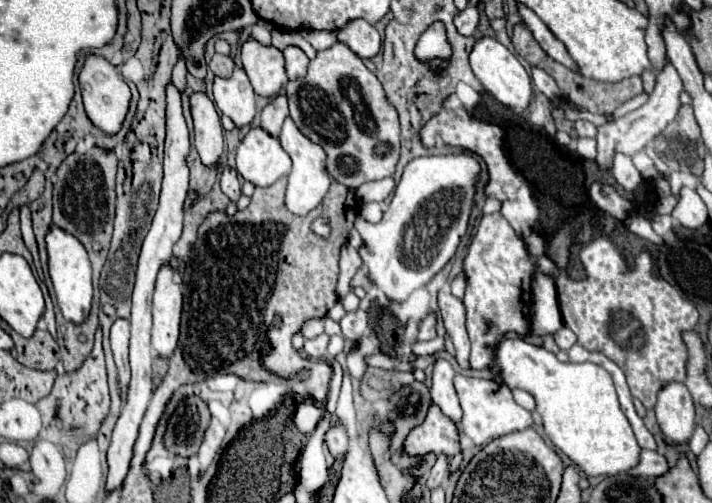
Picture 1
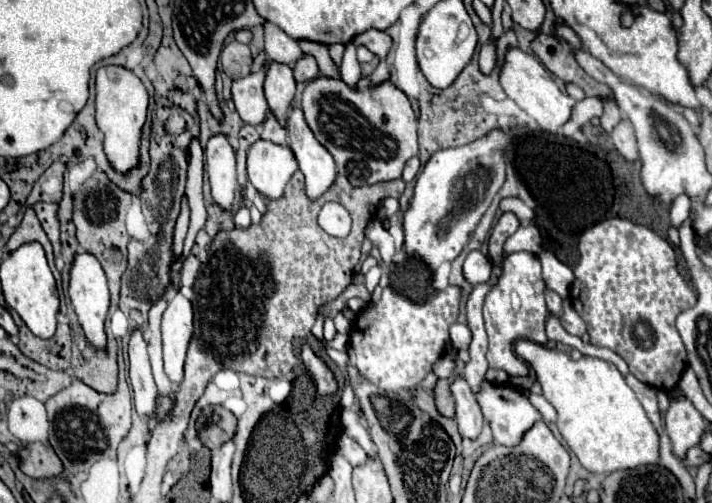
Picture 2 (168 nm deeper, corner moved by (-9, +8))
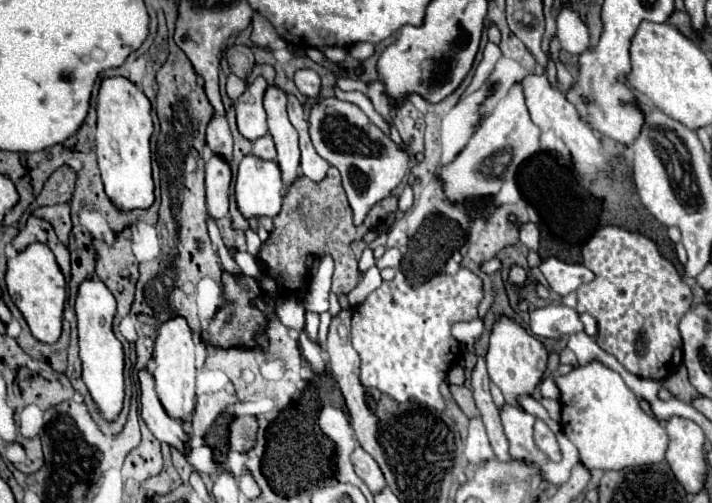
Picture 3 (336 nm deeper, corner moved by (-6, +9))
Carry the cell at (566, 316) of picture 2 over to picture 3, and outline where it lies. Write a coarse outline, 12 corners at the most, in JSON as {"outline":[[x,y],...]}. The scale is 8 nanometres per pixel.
{"outline":[[544,305],[530,313],[530,333],[562,339],[584,329],[576,309]]}

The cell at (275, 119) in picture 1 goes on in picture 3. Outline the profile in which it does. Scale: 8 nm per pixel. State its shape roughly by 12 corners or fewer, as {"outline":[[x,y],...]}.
{"outline":[[270,135],[252,143],[252,153],[264,161],[276,161]]}

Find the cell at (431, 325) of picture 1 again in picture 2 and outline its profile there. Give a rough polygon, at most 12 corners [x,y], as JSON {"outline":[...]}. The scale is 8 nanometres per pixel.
{"outline":[[457,286],[413,304],[391,288],[353,324],[357,370],[415,388],[447,350]]}

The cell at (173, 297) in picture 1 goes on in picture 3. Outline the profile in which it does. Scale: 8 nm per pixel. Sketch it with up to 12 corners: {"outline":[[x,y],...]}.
{"outline":[[182,317],[158,329],[152,375],[164,411],[192,421],[196,347]]}

